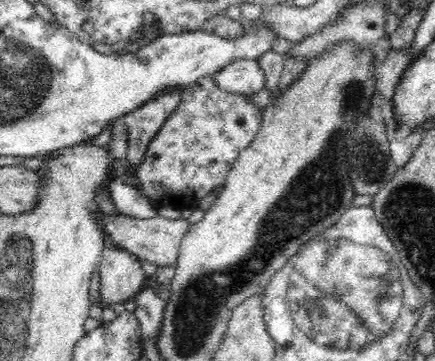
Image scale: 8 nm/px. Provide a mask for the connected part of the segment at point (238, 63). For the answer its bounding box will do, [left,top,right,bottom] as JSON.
[213,59,265,94]

